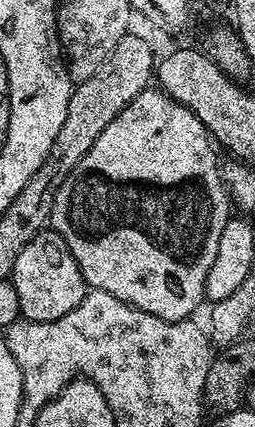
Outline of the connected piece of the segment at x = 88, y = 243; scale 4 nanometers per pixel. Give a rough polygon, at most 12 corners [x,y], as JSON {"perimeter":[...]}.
{"perimeter":[[141,91],[58,184],[87,288],[173,323],[232,217],[212,136]]}

